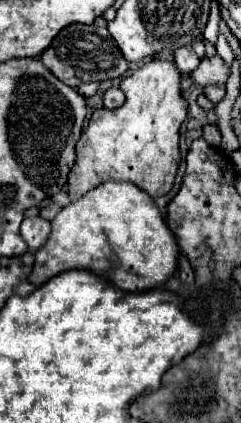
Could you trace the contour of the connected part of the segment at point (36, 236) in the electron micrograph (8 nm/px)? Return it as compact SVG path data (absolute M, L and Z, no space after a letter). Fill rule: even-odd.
M36 216L36 218L24 218L20 232L22 232L24 242L30 246L30 250L36 252L40 246L46 244L46 240L50 236L50 222L44 220L44 218L40 218L40 216Z

